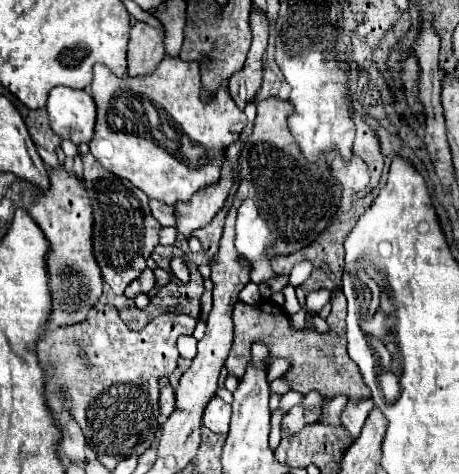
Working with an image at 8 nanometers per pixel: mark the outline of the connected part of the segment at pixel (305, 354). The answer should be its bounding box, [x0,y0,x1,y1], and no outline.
[224,288,370,402]

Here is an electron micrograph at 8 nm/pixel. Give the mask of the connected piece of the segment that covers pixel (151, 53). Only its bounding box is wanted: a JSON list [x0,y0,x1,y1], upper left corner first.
[128,22,164,76]

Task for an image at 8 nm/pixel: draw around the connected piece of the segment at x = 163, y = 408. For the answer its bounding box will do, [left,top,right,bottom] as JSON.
[158,376,174,416]

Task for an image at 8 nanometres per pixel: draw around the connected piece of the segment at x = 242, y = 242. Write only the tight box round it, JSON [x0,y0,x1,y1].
[236,200,277,284]

